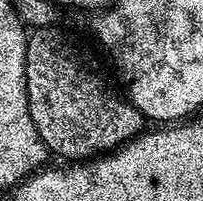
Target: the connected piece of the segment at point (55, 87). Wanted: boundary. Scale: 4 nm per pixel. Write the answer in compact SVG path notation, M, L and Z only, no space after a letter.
M37 28L28 32L26 46L26 98L30 118L42 138L45 149L64 162L91 160L103 153L121 148L127 140L133 140L145 131L146 121L140 111L119 91L115 92L94 69L88 68L84 52L60 29Z

